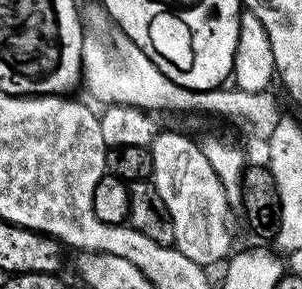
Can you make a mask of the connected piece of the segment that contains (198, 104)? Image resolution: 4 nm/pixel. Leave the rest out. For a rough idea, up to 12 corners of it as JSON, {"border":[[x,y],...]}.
{"border":[[82,36],[84,87],[114,105],[192,109],[250,121],[269,142],[281,126],[270,89],[192,91],[139,47]]}

